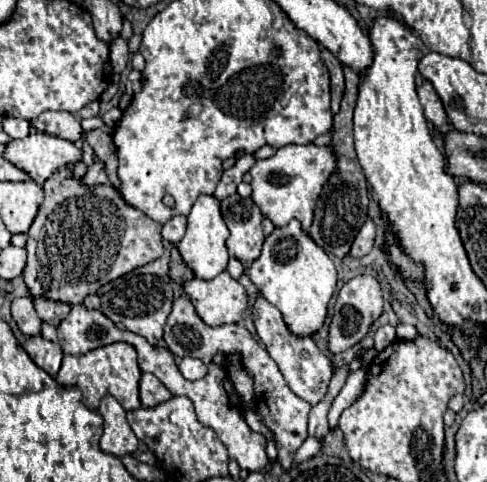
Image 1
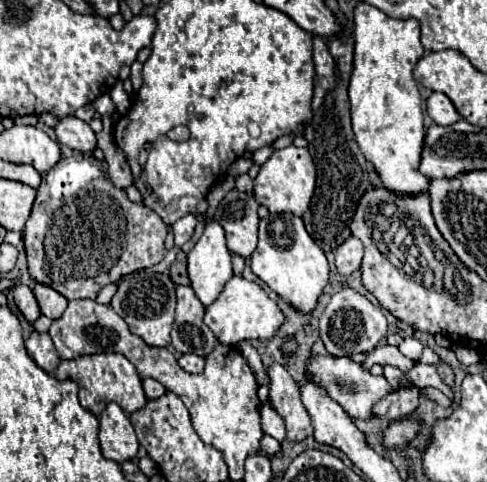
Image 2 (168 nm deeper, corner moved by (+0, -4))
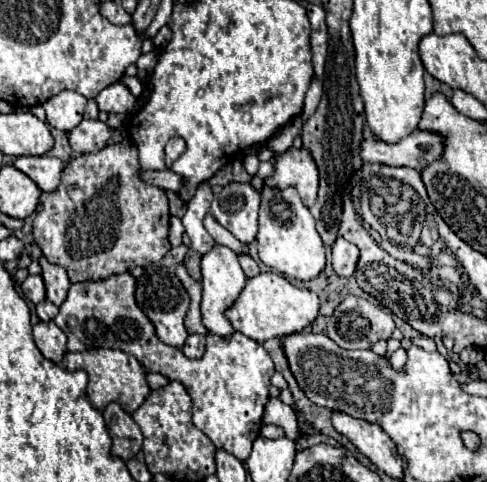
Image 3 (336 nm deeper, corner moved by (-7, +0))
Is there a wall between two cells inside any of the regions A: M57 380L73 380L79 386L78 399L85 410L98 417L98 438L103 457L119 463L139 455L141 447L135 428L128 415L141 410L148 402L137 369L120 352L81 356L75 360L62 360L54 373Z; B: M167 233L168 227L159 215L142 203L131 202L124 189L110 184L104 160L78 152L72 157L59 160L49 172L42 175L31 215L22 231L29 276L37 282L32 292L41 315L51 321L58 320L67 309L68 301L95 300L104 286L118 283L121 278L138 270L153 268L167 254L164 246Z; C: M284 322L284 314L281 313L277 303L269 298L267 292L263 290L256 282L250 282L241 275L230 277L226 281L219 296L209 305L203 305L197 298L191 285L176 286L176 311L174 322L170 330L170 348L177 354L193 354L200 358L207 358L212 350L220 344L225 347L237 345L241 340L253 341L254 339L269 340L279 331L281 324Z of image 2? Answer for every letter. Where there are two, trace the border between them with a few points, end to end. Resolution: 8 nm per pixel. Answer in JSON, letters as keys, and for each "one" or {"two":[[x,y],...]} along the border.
{"A":{"two":[[128,414],[115,402],[111,401],[98,417]]},"B":{"two":[[37,283],[51,287],[67,301]]},"C":{"two":[[204,305],[202,321],[220,343]]}}

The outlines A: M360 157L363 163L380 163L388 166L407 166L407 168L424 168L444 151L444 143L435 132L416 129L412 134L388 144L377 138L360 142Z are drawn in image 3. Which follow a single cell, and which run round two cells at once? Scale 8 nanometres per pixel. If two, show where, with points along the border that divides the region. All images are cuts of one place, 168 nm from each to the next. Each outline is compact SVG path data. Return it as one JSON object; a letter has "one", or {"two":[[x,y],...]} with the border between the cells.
{"A":"one"}

